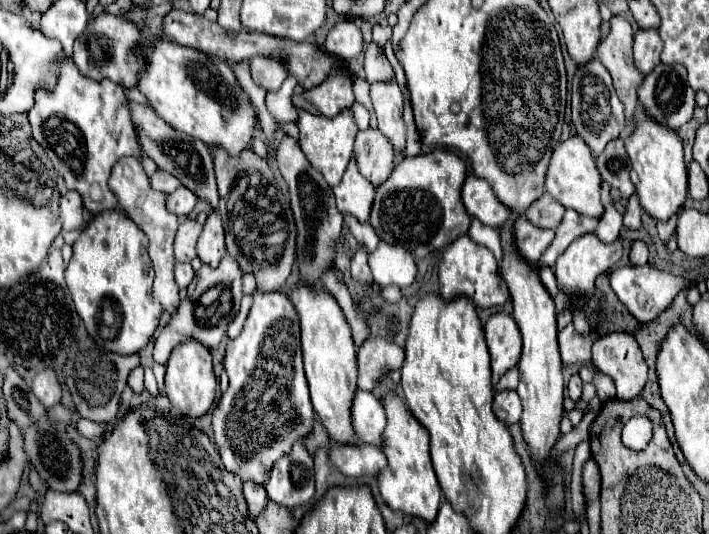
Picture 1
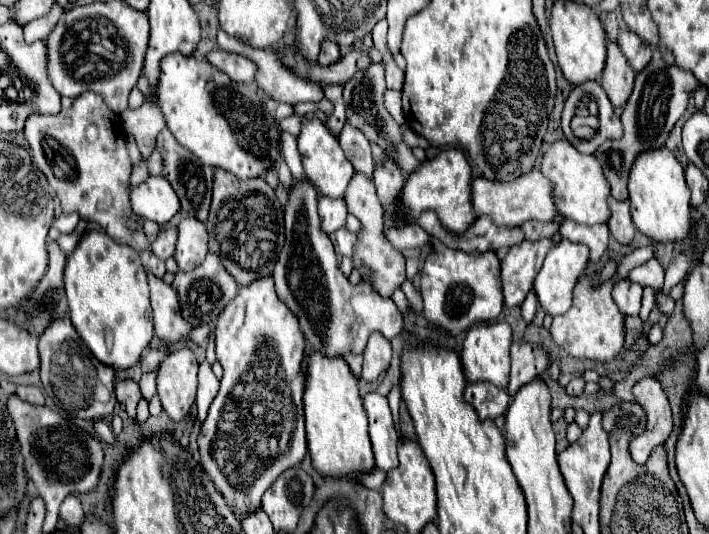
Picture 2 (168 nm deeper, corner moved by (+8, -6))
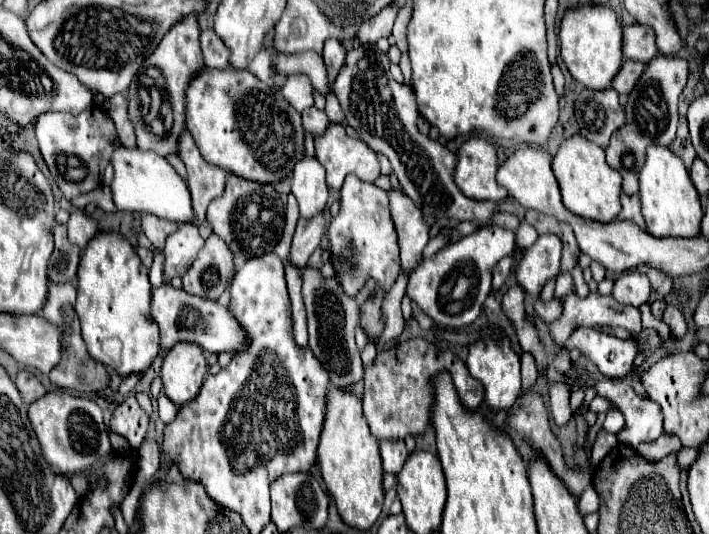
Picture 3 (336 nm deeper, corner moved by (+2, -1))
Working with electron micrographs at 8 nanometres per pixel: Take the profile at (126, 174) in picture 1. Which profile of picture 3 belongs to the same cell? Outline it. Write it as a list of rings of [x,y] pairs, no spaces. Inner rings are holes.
[[[164,283],[162,287],[152,291],[152,319],[156,321],[160,329],[160,345],[162,349],[174,347],[174,343],[196,343],[206,351],[222,353],[222,351],[236,351],[244,345],[246,335],[242,327],[234,323],[234,317],[228,309],[222,309],[216,301],[210,299],[198,299],[184,289],[176,289],[170,283]]]

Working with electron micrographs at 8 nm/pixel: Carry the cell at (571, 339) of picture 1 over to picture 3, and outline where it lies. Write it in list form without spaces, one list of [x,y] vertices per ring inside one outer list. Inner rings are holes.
[[[562,273],[556,281],[556,293],[558,297],[564,299],[564,313],[562,319],[552,327],[552,335],[556,339],[558,345],[562,345],[578,327],[622,327],[630,333],[640,333],[642,331],[642,323],[640,323],[640,311],[628,305],[620,305],[616,299],[612,299],[612,295],[600,295],[600,293],[590,293],[586,297],[578,297],[578,293],[574,291],[574,281],[568,273]]]

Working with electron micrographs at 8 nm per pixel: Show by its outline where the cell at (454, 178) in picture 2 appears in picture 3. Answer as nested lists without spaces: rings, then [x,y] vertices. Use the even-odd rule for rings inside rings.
[[[468,139],[454,167],[454,183],[472,201],[504,201],[506,193],[496,183],[496,151],[484,139]]]

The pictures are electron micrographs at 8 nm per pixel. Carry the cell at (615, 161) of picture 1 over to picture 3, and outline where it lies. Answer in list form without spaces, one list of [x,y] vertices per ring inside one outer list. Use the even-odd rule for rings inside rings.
[[[656,55],[646,71],[634,85],[626,103],[626,125],[622,125],[606,147],[606,163],[616,169],[624,179],[624,193],[634,195],[638,191],[638,173],[644,165],[646,149],[650,145],[672,145],[678,127],[678,99],[686,87],[690,65],[680,57]]]

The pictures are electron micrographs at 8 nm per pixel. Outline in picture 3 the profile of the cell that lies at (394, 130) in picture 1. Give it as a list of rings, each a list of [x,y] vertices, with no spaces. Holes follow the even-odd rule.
[[[392,187],[388,191],[388,197],[390,197],[392,221],[398,231],[402,267],[404,269],[414,267],[414,263],[418,263],[418,259],[422,259],[422,251],[424,251],[426,243],[430,241],[430,237],[428,237],[430,227],[426,225],[422,211],[398,187]]]

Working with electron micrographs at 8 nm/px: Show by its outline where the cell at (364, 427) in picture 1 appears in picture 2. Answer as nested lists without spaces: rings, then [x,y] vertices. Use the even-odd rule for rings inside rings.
[[[370,392],[364,396],[364,408],[368,412],[368,426],[370,426],[370,440],[374,448],[376,466],[384,472],[396,468],[398,464],[398,434],[392,424],[392,414],[388,408],[388,400],[382,394]]]

